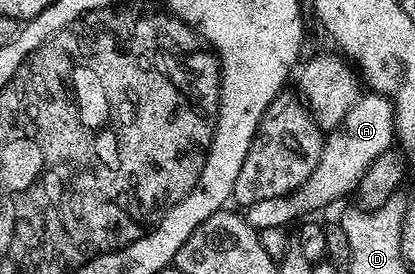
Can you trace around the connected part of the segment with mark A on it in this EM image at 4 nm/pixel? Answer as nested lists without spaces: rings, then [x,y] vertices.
[[[373,91],[361,95],[360,99],[354,102],[354,106],[350,106],[340,125],[327,133],[324,149],[318,158],[318,166],[314,166],[314,174],[306,178],[303,187],[286,196],[262,198],[262,202],[247,205],[242,212],[244,220],[257,230],[284,228],[291,220],[299,221],[304,218],[299,216],[316,212],[319,208],[342,199],[347,192],[353,193],[359,187],[360,180],[374,162],[374,158],[389,151],[396,139],[396,107],[391,99]]]

